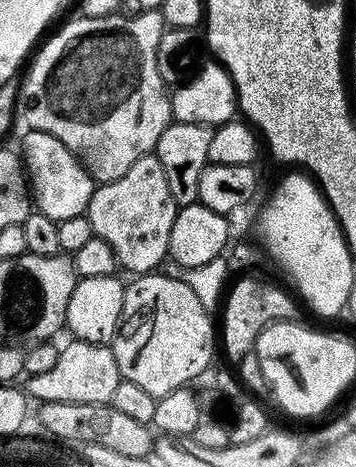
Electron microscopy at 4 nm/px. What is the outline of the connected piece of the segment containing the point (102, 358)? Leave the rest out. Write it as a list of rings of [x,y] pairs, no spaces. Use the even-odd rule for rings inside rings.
[[[73,338],[68,341],[69,345],[64,345],[59,354],[59,362],[55,362],[55,367],[46,370],[43,374],[35,374],[28,377],[27,392],[33,396],[37,402],[83,402],[84,404],[108,404],[115,394],[115,386],[119,386],[121,375],[119,366],[115,366],[115,354],[109,344],[92,344]]]

